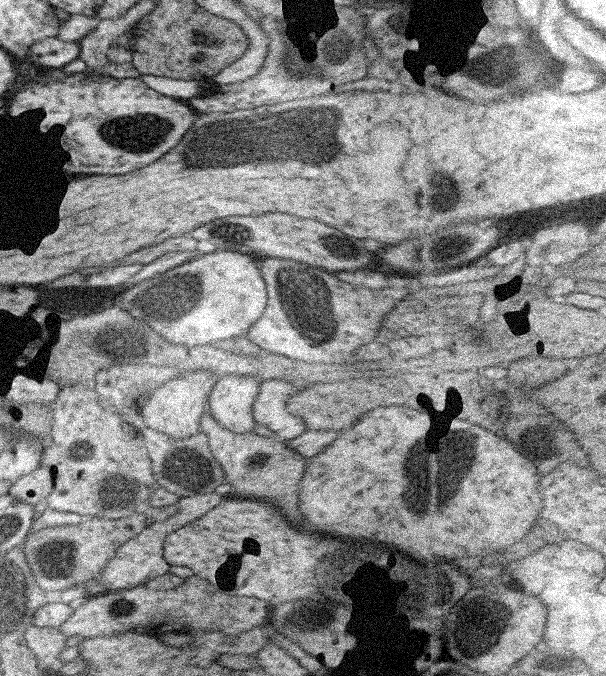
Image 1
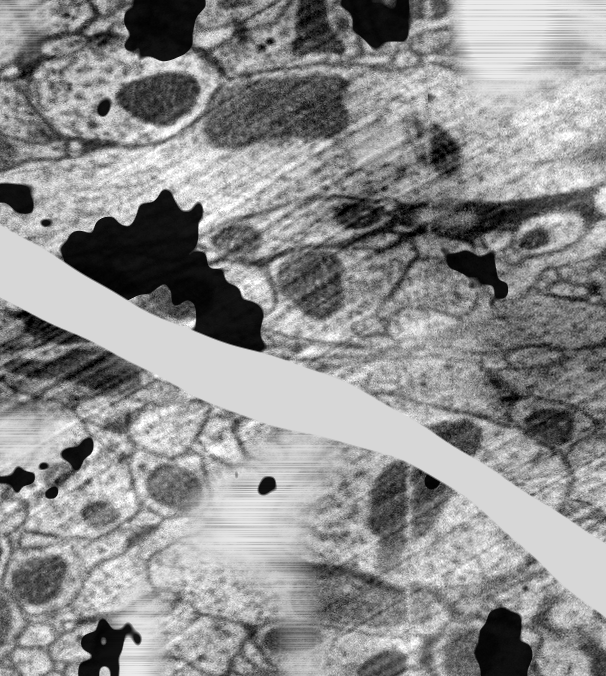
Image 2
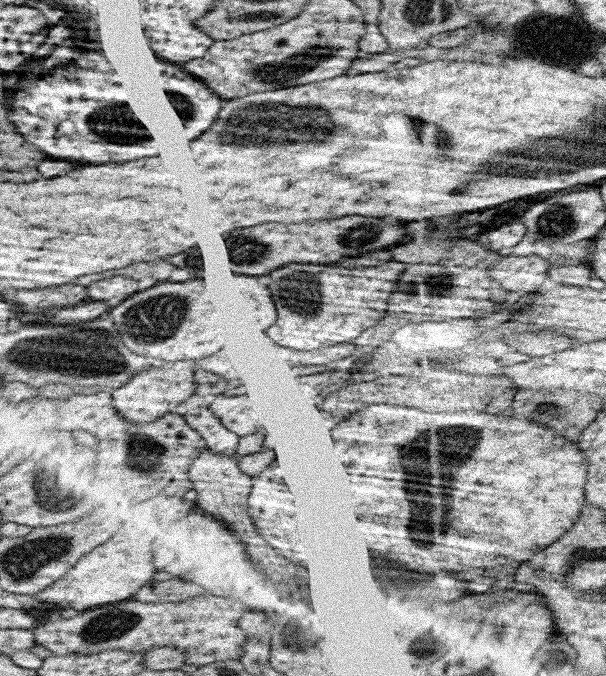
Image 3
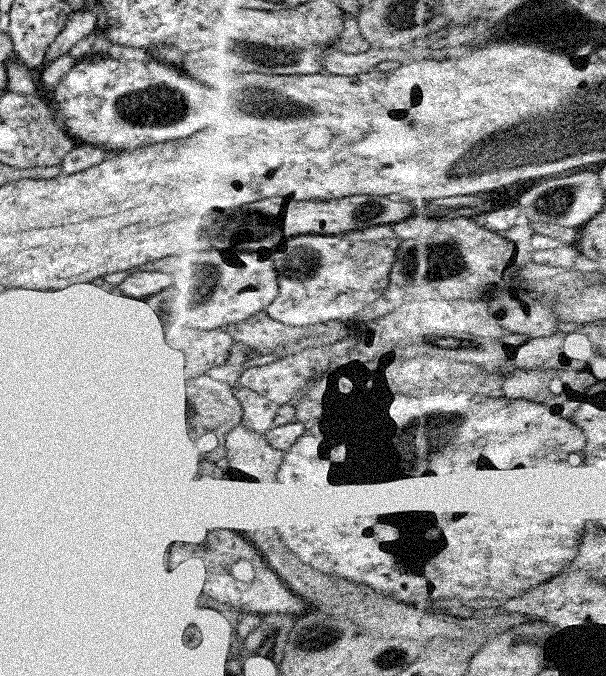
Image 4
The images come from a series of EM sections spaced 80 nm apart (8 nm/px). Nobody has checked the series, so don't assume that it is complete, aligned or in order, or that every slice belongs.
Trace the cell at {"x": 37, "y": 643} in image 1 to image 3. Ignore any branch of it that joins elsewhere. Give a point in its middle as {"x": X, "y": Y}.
{"x": 6, "y": 641}

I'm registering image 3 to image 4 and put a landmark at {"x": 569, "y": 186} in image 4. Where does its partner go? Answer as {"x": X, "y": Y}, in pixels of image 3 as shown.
{"x": 577, "y": 200}

